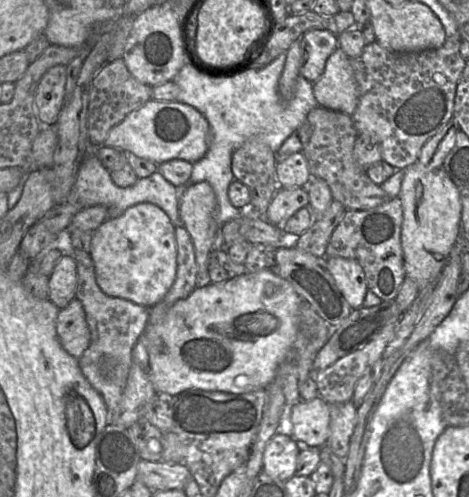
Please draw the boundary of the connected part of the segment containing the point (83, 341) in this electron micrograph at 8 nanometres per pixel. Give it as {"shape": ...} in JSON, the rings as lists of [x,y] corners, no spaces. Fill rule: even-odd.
{"shape":[[[74,298],[59,310],[56,319],[57,336],[62,347],[79,359],[90,344],[90,330],[82,303]]]}

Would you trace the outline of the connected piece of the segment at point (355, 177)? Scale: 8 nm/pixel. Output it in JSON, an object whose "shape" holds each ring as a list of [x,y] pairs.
{"shape":[[[318,106],[308,113],[306,120],[312,127],[312,134],[302,154],[311,177],[323,179],[334,200],[347,210],[369,210],[389,199],[381,186],[372,182],[354,160],[353,148],[358,133],[350,115]]]}

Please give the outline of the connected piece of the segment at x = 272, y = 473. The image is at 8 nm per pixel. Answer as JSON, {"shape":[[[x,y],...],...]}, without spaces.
{"shape":[[[277,432],[265,447],[262,471],[272,478],[287,481],[295,475],[300,450],[301,444],[293,437]]]}

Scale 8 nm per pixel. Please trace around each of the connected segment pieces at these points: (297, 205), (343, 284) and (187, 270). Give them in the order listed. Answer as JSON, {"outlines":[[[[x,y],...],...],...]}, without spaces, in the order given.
{"outlines":[[[[279,187],[270,202],[265,219],[276,226],[282,226],[295,212],[308,204],[306,187]]],[[[327,257],[327,265],[337,288],[352,310],[362,307],[368,287],[364,271],[358,261]]],[[[184,226],[175,227],[177,246],[176,278],[161,302],[169,305],[188,297],[197,287],[197,263],[194,246],[189,232]]]]}

